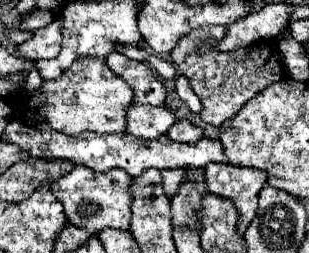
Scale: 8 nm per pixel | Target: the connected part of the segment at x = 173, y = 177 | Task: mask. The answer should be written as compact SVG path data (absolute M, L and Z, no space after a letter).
M163 170L163 188L167 196L173 196L177 186L183 182L185 172L183 170Z

